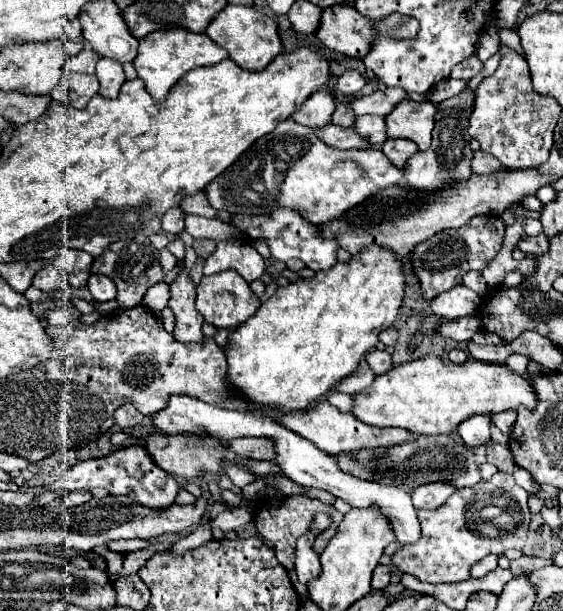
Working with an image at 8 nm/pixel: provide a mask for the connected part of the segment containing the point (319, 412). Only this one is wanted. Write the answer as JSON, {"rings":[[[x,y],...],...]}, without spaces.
{"rings":[[[317,402],[309,408],[305,408],[305,410],[297,410],[297,414],[285,414],[285,418],[281,418],[281,424],[287,430],[293,430],[295,434],[307,438],[319,450],[323,450],[331,456],[341,454],[341,452],[357,452],[357,450],[363,450],[363,448],[397,446],[397,444],[403,444],[407,440],[415,438],[415,434],[409,434],[407,430],[397,430],[397,428],[383,428],[381,430],[381,428],[375,428],[375,426],[367,426],[367,424],[359,422],[355,416],[337,410],[329,402]]]}

